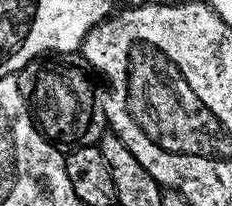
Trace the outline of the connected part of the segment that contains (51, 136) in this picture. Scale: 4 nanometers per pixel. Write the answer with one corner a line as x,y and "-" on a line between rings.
40,55
19,70
17,80
39,132
50,144
80,149
86,145
98,145
104,133
108,132
100,82
91,64
81,55

